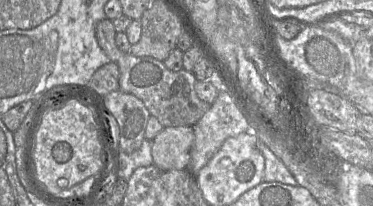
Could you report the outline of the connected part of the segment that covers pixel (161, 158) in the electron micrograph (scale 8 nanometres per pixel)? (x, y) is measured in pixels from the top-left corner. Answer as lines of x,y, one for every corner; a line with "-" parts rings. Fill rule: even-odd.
192,126
164,127
151,141
154,165
162,170
189,169
194,140

